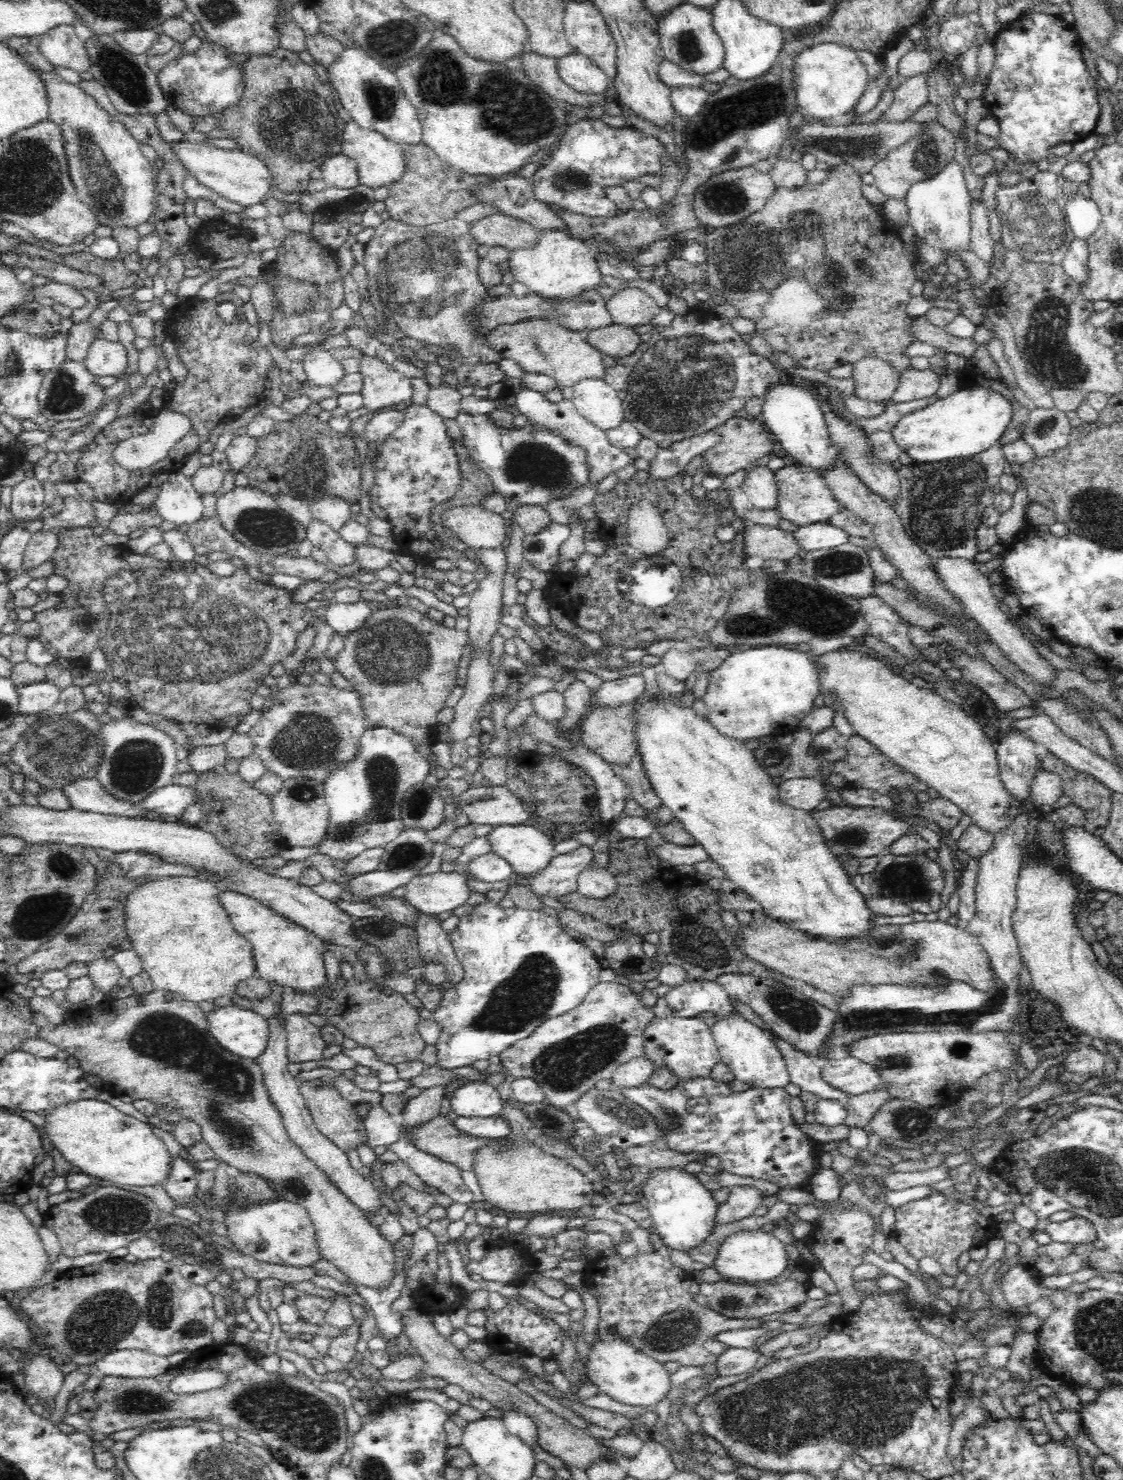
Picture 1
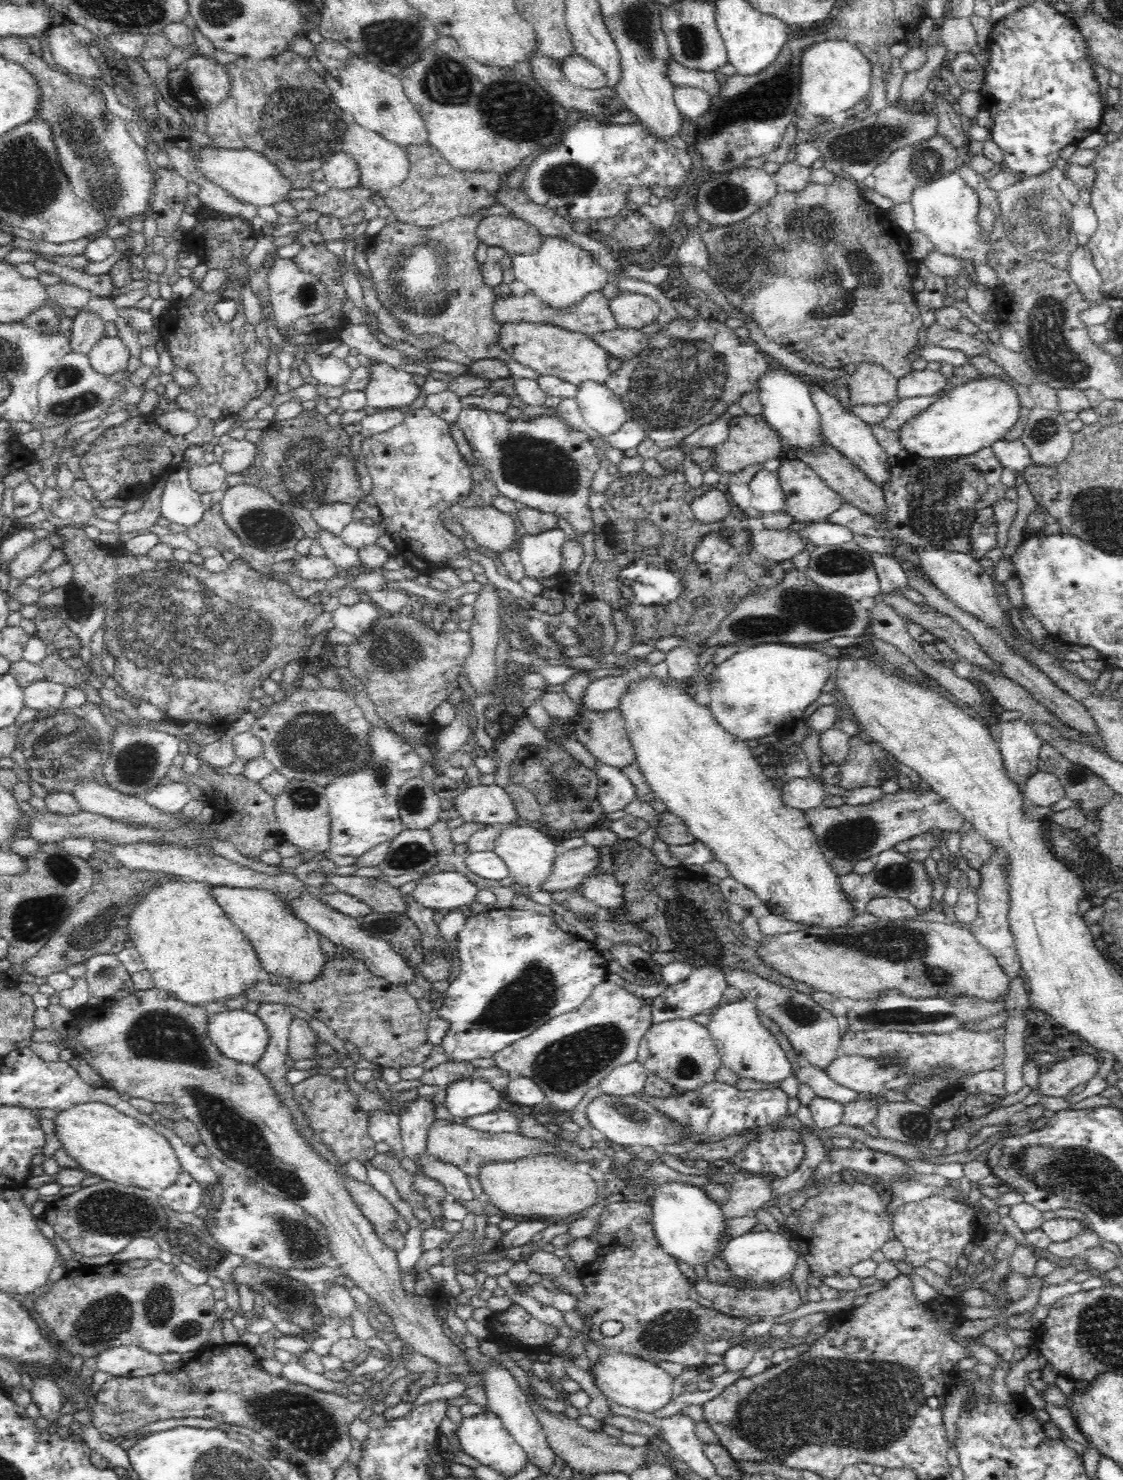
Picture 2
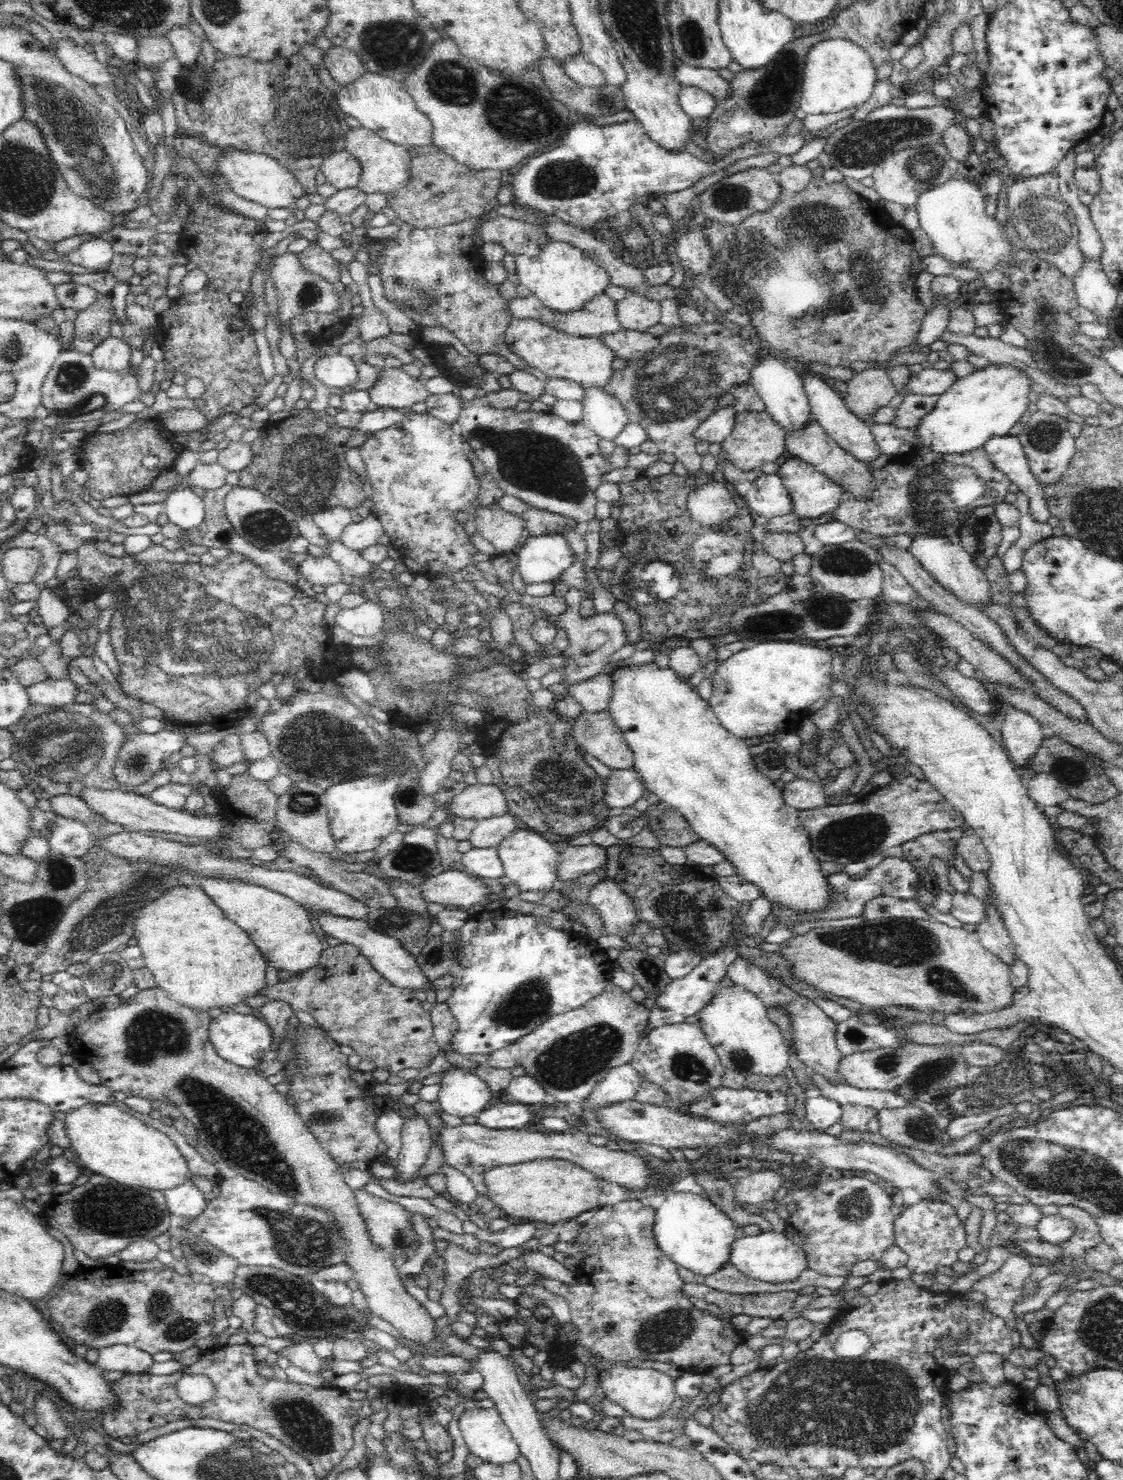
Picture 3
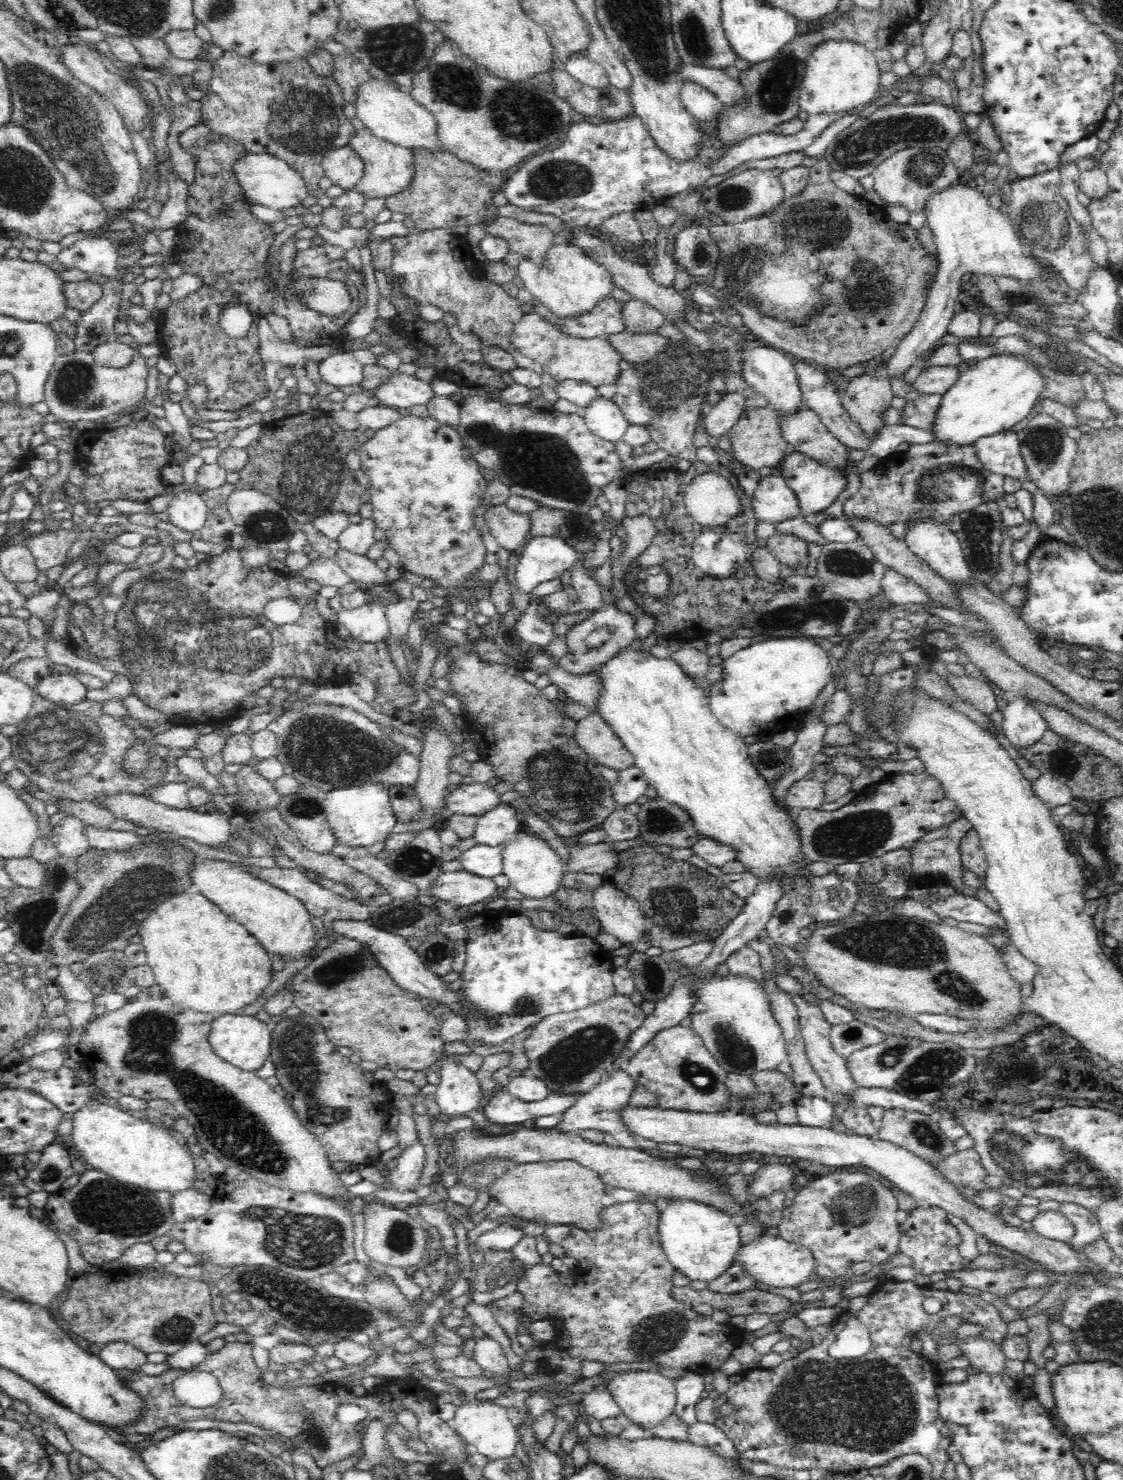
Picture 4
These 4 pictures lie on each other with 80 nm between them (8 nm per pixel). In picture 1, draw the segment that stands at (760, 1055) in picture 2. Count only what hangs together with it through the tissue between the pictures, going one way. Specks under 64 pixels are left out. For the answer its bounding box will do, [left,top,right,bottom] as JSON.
[711,1013,790,1089]

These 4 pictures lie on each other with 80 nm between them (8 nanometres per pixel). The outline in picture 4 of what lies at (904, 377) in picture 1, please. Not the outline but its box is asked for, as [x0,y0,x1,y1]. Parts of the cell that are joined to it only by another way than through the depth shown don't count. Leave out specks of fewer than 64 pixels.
[912,366,960,396]

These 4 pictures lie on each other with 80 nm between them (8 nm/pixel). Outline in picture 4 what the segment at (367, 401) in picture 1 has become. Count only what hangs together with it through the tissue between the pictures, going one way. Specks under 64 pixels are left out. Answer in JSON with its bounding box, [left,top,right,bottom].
[375,370,435,412]

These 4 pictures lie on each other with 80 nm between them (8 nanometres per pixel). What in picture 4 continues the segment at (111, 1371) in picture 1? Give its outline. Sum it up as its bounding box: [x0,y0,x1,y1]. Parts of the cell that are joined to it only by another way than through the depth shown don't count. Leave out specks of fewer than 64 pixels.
[99,1342,148,1371]

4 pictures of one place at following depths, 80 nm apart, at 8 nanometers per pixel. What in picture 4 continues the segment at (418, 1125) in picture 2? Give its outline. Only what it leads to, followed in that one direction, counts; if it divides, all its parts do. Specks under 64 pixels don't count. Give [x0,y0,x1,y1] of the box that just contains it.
[390,1140,424,1192]

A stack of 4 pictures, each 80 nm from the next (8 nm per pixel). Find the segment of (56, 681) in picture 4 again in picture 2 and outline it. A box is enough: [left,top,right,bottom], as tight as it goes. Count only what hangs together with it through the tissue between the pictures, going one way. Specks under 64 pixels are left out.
[23,679,67,711]

